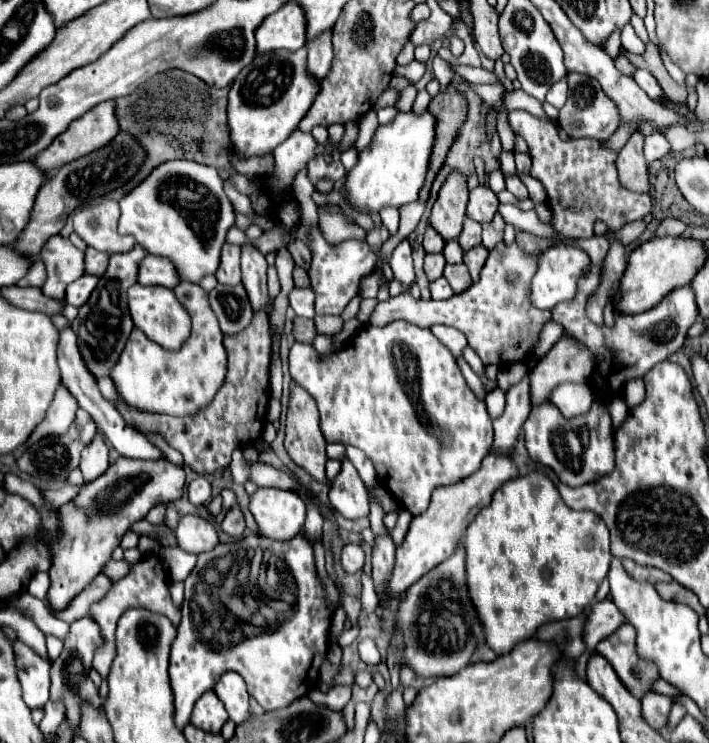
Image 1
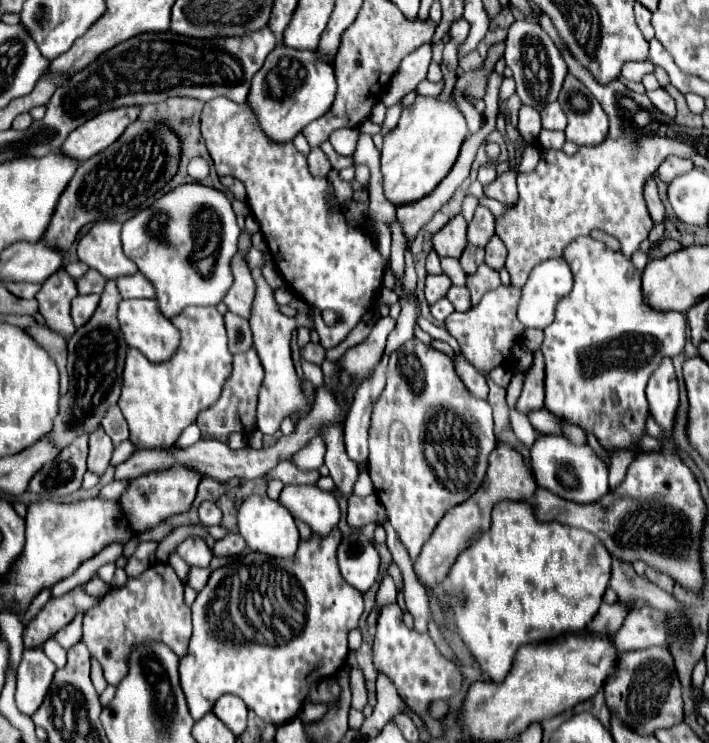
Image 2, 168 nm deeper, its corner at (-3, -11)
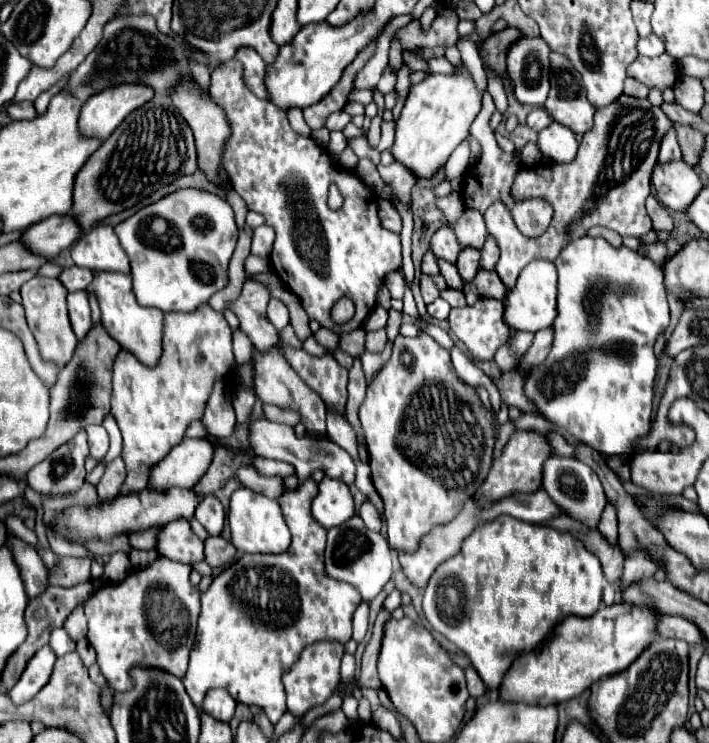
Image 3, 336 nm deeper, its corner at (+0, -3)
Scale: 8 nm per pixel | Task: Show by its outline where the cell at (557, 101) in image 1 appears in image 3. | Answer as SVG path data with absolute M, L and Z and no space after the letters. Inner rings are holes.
M541 108L531 110L531 112L529 112L529 116L527 116L527 126L529 126L529 128L533 128L535 132L541 132L541 130L543 130L543 128L547 128L551 122L553 122L553 118L551 118L545 110L541 110Z

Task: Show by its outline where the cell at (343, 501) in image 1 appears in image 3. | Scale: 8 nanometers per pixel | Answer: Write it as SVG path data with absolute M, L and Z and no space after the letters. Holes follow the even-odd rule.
M255 352L253 356L255 356L255 392L259 400L275 406L285 404L285 408L297 410L303 416L307 432L325 434L325 406L321 404L321 398L315 392L309 392L305 384L301 384L301 378L293 372L293 368L289 368L281 360L281 356L265 356L263 352Z

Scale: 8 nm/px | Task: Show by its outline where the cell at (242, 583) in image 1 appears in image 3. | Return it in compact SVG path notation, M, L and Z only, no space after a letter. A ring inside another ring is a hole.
M303 484L301 488L287 490L281 494L279 504L285 521L292 535L292 545L289 552L283 554L243 554L237 562L233 562L227 570L213 578L211 588L201 594L201 614L199 614L199 640L191 650L189 670L183 678L189 698L193 704L201 706L205 692L211 688L227 690L233 700L241 704L255 704L265 710L271 724L277 724L285 706L285 690L281 684L283 670L289 668L307 644L317 640L339 640L345 644L351 638L351 620L353 612L361 602L361 594L351 584L329 580L323 572L323 550L327 530L317 524L311 516L311 502L317 496L315 484Z

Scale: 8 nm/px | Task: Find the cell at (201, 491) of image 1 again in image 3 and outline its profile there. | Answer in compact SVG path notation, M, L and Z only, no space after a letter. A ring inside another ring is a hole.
M207 494L203 498L203 502L199 504L195 518L209 532L209 536L219 536L223 530L223 524L225 524L225 508L213 494Z

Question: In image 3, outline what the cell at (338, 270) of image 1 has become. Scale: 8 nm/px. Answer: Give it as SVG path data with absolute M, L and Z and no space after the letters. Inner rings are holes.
M227 60L211 74L211 96L213 100L225 108L229 116L229 124L233 126L233 134L229 144L225 144L225 160L223 168L233 180L235 192L247 202L249 210L255 210L265 216L265 224L273 226L277 232L271 264L281 282L299 296L309 318L319 320L321 326L345 334L357 330L365 318L375 308L375 296L383 278L389 272L395 272L401 266L401 238L399 234L383 228L379 220L379 198L373 188L369 188L357 174L335 166L325 148L313 142L311 136L303 136L293 132L289 120L281 108L277 108L269 100L259 100L243 82L243 64L239 60ZM329 184L335 184L343 194L345 202L341 210L331 210L327 206ZM339 298L349 298L355 304L355 316L349 322L337 324L331 320L331 308Z

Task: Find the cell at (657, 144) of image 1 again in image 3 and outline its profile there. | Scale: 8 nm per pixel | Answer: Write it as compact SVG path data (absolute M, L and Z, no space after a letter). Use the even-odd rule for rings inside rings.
M671 126L663 140L661 140L661 150L659 150L659 162L665 162L665 160L679 160L681 158L681 148L679 148L679 142L677 142L677 134L675 134L675 126Z

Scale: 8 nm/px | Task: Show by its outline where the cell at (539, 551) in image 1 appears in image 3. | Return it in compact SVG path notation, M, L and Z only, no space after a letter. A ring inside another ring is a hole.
M499 516L497 520L493 520L493 524L483 524L481 528L475 528L473 534L469 534L457 556L449 558L445 564L441 564L441 568L437 568L437 572L433 572L433 576L429 578L429 584L425 588L423 594L423 614L429 620L429 624L441 632L447 640L451 640L463 654L469 656L473 668L477 670L477 674L481 676L481 680L489 686L489 688L499 688L503 682L505 672L509 670L513 656L523 652L523 650L533 650L535 646L539 646L541 642L545 642L549 638L549 632L565 618L565 616L579 616L579 618L589 618L597 612L599 604L601 604L601 590L603 590L603 572L601 572L601 564L597 560L597 556L593 556L591 552L585 550L583 542L573 538L569 532L557 532L553 528L543 528L543 526L535 526L523 520L517 520L513 516Z

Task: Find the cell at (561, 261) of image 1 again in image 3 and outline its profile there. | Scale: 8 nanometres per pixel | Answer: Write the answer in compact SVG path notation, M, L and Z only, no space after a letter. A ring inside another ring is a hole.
M535 260L523 268L515 288L507 292L503 322L513 330L537 332L537 330L549 328L555 316L557 316L557 270L549 262Z

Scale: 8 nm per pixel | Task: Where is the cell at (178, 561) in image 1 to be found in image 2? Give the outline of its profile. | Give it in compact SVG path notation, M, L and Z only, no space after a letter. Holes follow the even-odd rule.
M192 566L190 572L188 572L186 584L190 588L194 588L196 592L200 592L200 588L204 588L204 584L208 582L208 572L210 572L210 568L196 568L196 566Z

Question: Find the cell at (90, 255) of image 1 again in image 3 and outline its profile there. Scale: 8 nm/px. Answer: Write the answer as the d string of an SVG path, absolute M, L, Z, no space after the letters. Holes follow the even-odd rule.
M63 268L59 274L59 282L69 290L69 292L77 292L77 290L85 290L89 286L89 282L93 280L93 272L89 268Z

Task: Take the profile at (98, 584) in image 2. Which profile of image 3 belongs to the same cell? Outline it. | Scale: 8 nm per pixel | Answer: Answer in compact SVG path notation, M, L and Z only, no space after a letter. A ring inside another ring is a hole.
M61 558L61 572L65 572L65 580L53 580L53 576L49 576L49 584L67 588L73 584L81 584L91 578L89 568L91 558Z

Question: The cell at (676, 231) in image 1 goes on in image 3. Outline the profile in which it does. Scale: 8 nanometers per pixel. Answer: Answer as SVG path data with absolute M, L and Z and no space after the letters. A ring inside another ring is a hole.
M663 242L643 244L643 246L639 248L639 254L641 254L641 256L647 256L649 260L653 260L653 262L657 262L657 264L661 266L663 260L665 260L665 256L667 256L667 248L665 248Z

